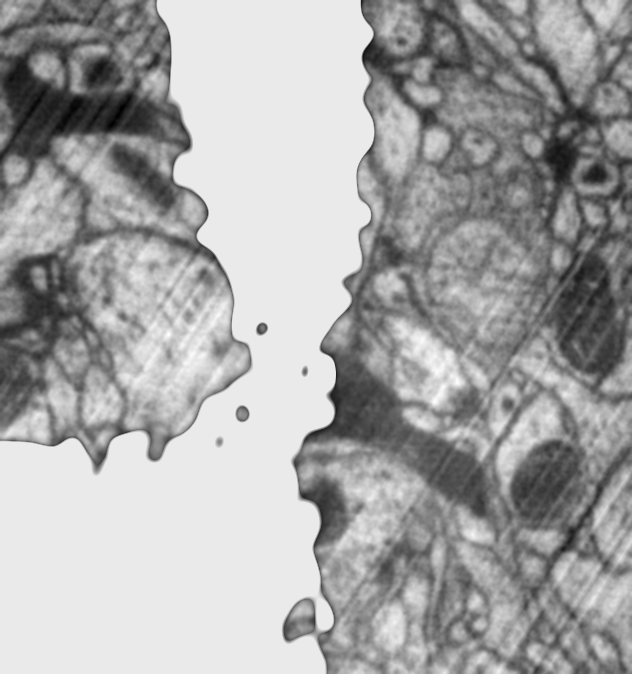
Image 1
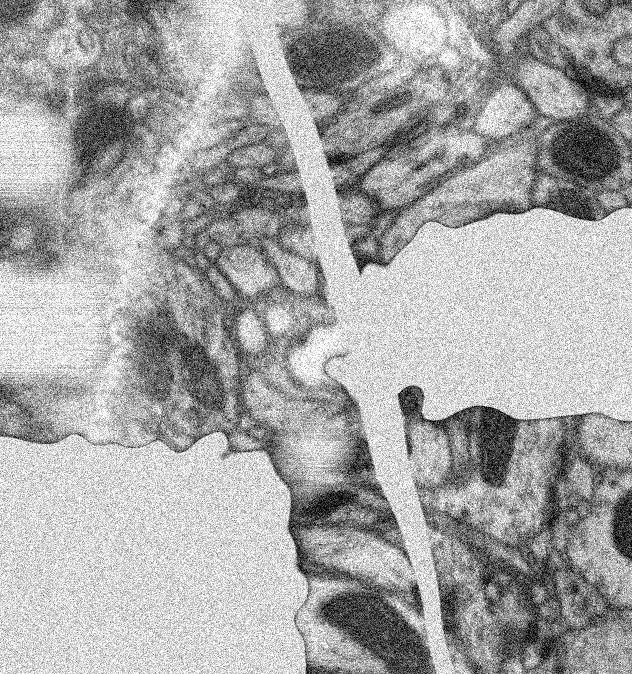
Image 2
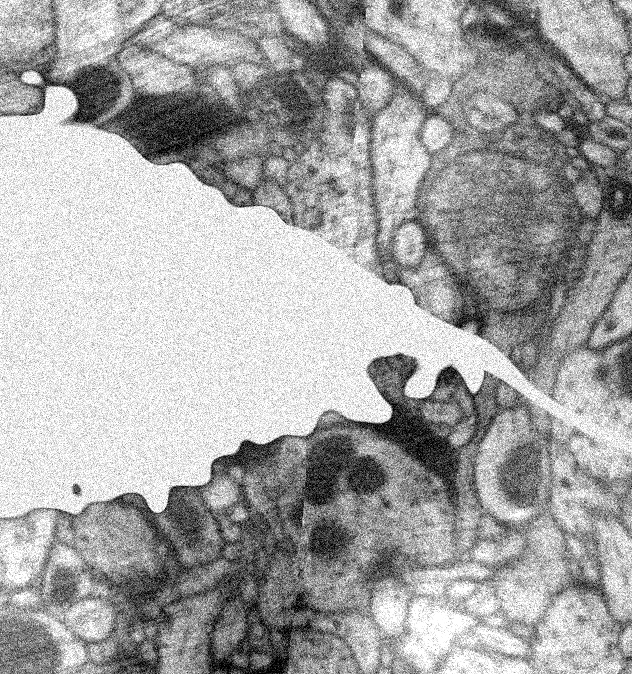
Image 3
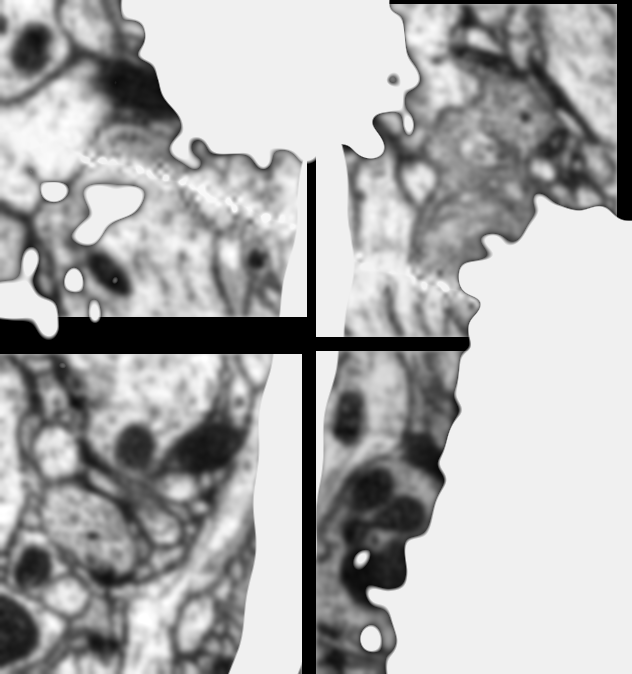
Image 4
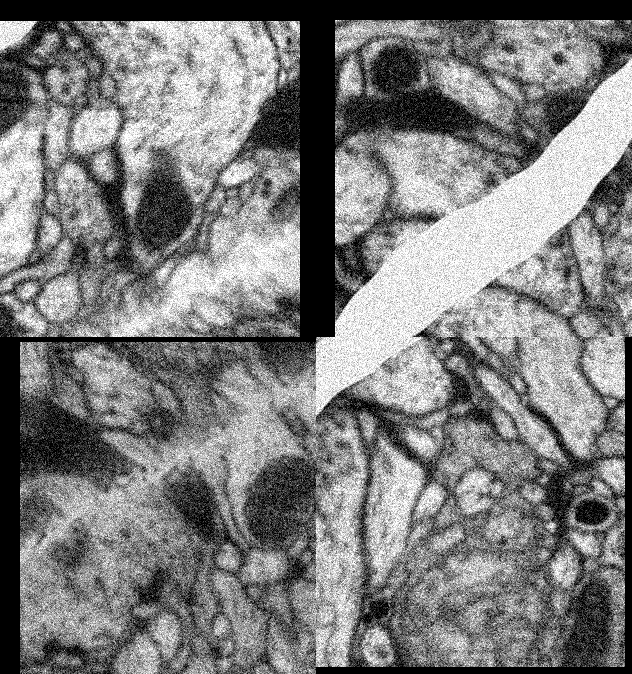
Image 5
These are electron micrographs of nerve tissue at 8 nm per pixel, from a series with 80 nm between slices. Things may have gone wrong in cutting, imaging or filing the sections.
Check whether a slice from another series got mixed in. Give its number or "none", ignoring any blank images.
2

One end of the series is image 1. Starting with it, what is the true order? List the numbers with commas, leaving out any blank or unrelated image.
1, 5, 3, 4

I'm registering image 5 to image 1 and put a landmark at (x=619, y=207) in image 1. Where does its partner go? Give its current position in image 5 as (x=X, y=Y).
(x=618, y=543)

